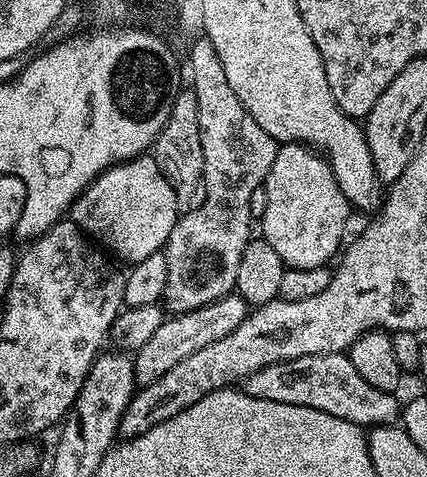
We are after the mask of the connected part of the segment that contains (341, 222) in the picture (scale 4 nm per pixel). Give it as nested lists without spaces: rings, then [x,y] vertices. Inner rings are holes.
[[[285,142],[277,149],[263,186],[266,210],[258,219],[258,230],[266,244],[282,256],[285,267],[328,266],[345,241],[344,229],[348,226],[350,213],[346,196],[328,159],[303,142]]]

